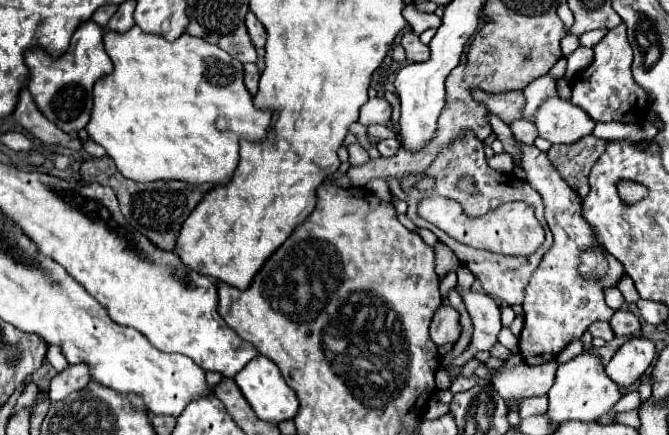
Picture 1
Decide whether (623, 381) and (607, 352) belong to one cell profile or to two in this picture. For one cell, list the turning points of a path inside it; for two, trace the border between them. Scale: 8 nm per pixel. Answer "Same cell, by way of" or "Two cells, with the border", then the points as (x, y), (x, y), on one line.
Two cells, with the border (605, 365), (609, 363), (609, 361), (615, 356), (615, 353), (617, 353), (617, 351), (625, 343), (627, 343), (628, 340), (640, 338), (641, 336)

